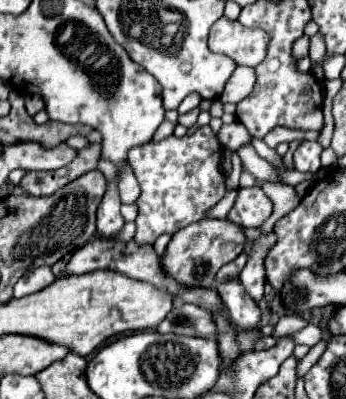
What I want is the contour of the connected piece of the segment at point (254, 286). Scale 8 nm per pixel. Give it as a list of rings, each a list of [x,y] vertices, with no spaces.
[[[274,234],[258,238],[254,244],[254,250],[252,250],[252,256],[248,258],[248,262],[242,270],[242,276],[240,276],[240,282],[246,290],[246,294],[250,294],[254,302],[262,300],[262,296],[264,296],[264,256],[272,248],[274,242],[276,242]]]

